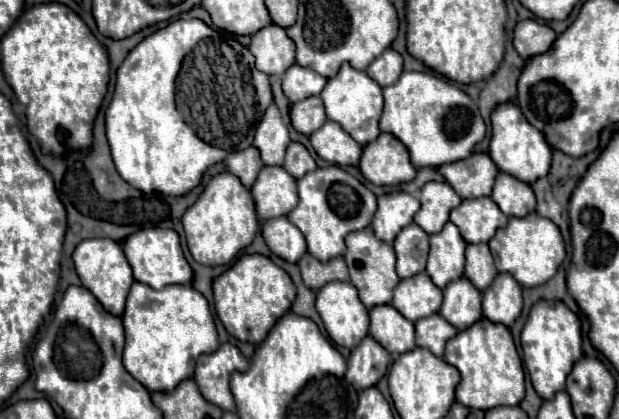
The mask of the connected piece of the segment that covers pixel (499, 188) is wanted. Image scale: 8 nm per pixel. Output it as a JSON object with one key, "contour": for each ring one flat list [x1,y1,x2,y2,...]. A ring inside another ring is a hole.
{"contour":[[498,173,498,179,494,183,494,191,490,197,508,217,524,217,532,213,536,207,532,187,506,173]]}

